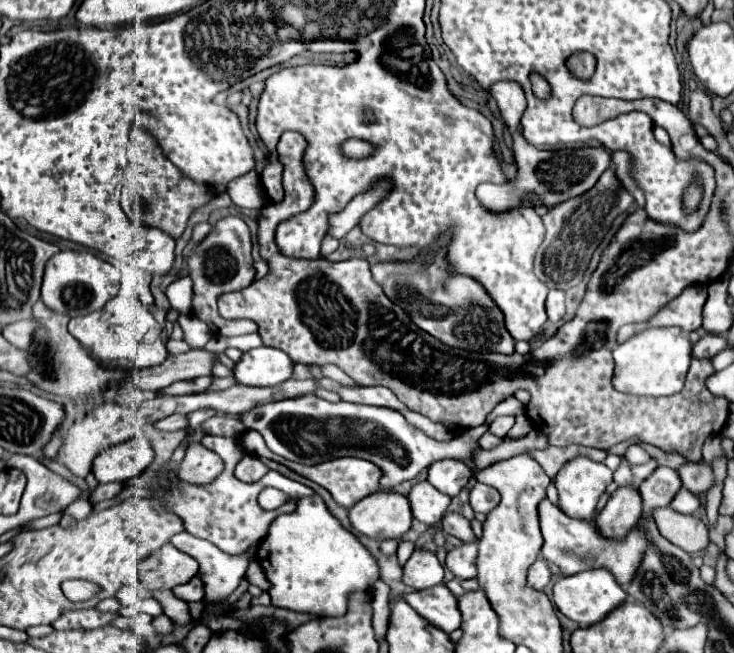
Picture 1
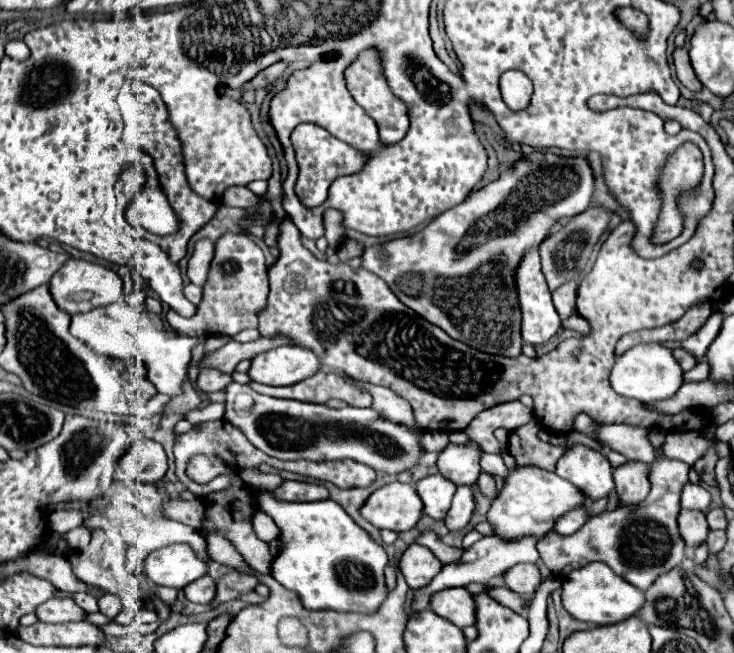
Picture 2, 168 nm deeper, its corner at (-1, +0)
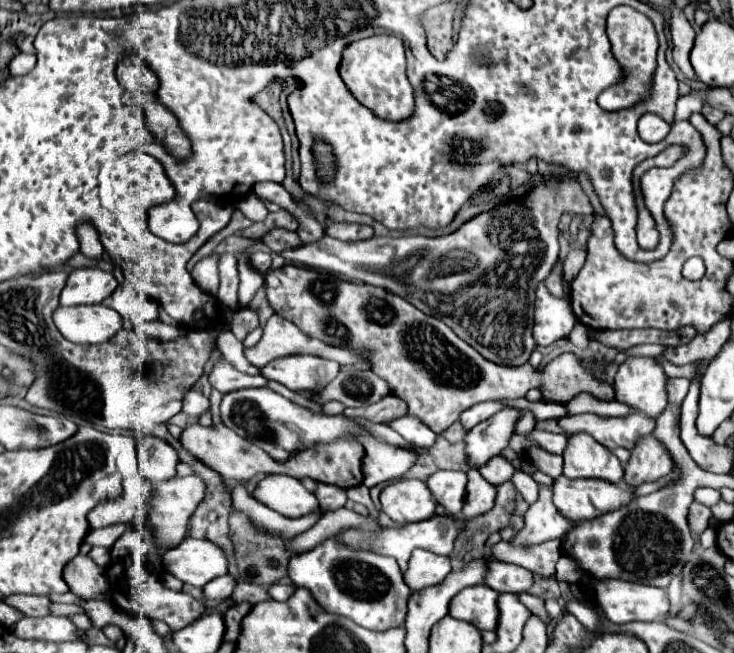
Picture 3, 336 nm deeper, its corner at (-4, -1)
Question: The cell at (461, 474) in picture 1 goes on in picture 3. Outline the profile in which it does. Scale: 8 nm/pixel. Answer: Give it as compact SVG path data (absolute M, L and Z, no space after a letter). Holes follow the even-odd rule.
M507 408L467 432L465 452L471 468L481 468L487 458L497 456L507 448L509 438L515 434L515 420L519 420L519 412L515 408Z

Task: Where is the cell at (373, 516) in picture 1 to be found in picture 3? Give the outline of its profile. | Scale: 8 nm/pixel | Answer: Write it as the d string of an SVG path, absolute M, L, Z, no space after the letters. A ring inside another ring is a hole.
M397 480L381 492L383 512L397 524L421 522L435 514L431 490L421 480Z

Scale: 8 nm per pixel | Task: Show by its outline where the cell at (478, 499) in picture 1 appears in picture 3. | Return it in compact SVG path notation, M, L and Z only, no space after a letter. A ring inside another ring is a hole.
M495 456L481 468L481 474L485 476L487 482L497 486L497 484L507 482L511 474L515 474L515 466L505 456Z

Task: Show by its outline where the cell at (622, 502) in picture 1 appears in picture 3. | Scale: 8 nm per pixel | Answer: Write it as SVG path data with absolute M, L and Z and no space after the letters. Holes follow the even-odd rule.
M651 434L651 438L641 438L641 442L631 450L631 460L625 466L623 480L631 486L639 486L667 476L673 470L673 464L675 462L671 462L667 448Z

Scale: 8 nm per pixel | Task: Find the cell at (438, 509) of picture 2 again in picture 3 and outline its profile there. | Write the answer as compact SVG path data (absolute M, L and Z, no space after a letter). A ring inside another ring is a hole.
M441 470L427 478L427 486L433 492L435 500L451 516L457 516L465 504L465 484L467 474L455 470Z

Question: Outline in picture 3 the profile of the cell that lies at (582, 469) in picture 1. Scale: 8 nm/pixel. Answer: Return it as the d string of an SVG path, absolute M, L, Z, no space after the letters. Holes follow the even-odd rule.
M573 434L563 452L563 476L575 478L603 478L619 484L623 480L623 466L617 456L603 444L595 442L591 434Z

